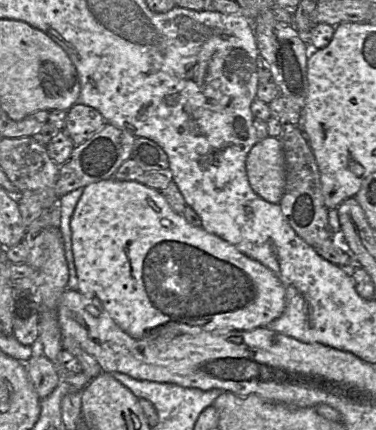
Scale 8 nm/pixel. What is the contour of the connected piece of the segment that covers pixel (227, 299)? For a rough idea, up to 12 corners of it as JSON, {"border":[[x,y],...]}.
{"border":[[113,178],[70,220],[77,290],[134,339],[266,327],[265,265]]}

